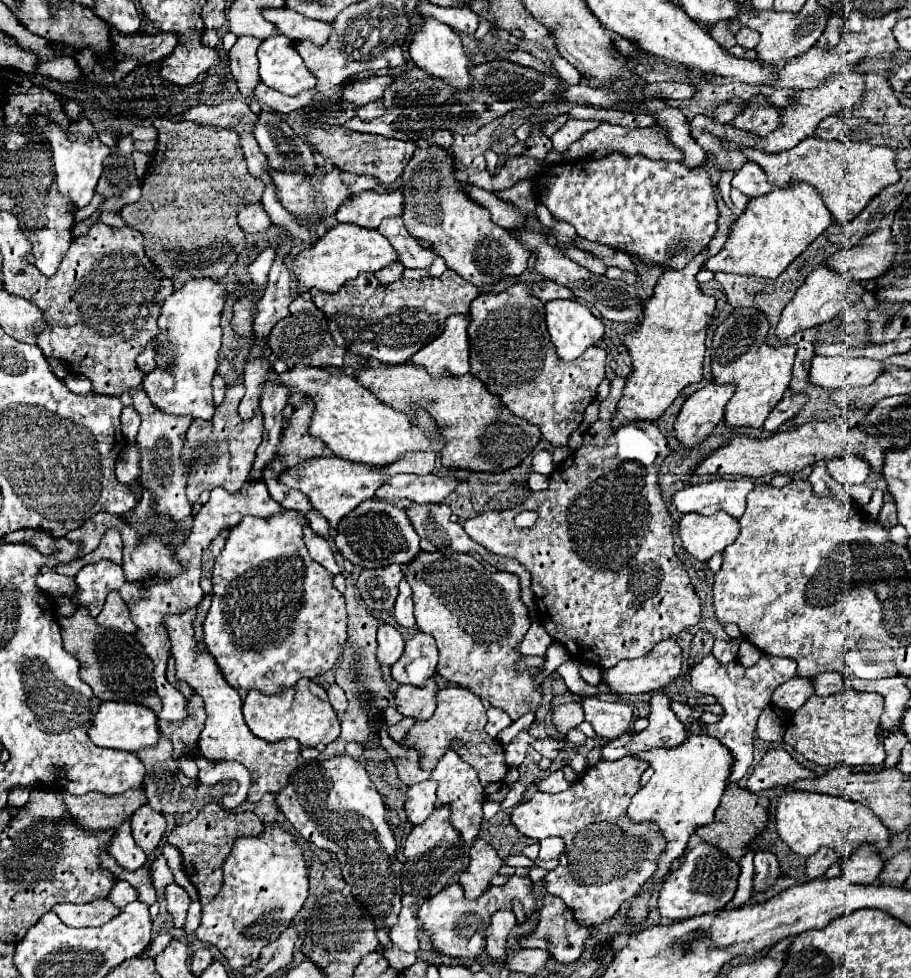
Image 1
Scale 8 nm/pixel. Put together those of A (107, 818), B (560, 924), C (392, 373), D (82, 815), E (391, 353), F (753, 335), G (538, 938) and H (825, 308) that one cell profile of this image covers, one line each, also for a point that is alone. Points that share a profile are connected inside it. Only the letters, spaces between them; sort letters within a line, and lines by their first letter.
A D
B G
C
E
F
H

